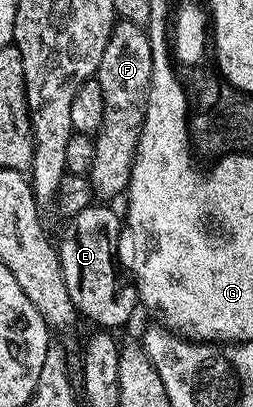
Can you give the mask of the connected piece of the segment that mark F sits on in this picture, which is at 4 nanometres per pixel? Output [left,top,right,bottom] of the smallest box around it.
[87,19,152,201]

